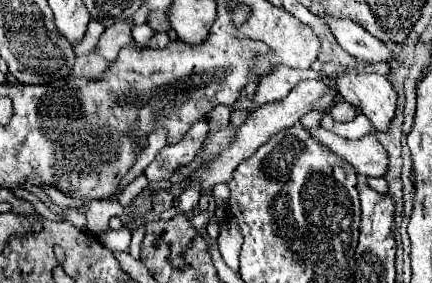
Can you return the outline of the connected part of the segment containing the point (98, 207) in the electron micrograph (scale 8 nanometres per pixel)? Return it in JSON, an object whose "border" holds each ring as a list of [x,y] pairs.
{"border":[[[85,200],[85,218],[87,218],[87,228],[93,234],[103,232],[109,226],[112,216],[127,215],[125,209],[117,200]]]}

